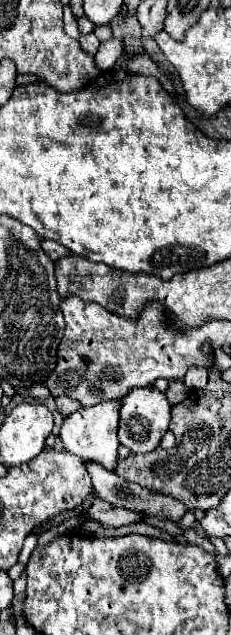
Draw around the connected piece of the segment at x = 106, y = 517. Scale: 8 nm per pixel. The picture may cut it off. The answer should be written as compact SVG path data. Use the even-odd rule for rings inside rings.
M94 499L92 507L88 509L88 519L96 519L102 525L110 525L110 527L120 527L120 525L140 521L142 513L126 511L120 507L110 507L110 503L102 503L102 499Z

